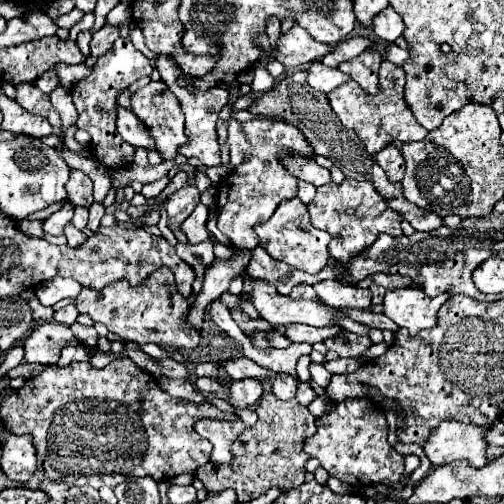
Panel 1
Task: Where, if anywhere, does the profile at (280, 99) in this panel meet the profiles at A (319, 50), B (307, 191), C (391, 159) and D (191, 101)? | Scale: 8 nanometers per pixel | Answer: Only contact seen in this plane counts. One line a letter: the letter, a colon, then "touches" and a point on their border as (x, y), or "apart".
A: touches (294, 69)
B: apart
C: touches (384, 171)
D: apart

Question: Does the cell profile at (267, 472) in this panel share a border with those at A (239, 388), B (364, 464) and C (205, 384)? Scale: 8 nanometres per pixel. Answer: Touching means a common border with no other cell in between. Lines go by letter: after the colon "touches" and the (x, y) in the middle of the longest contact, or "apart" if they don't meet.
A: touches (257, 400)
B: touches (308, 437)
C: apart

